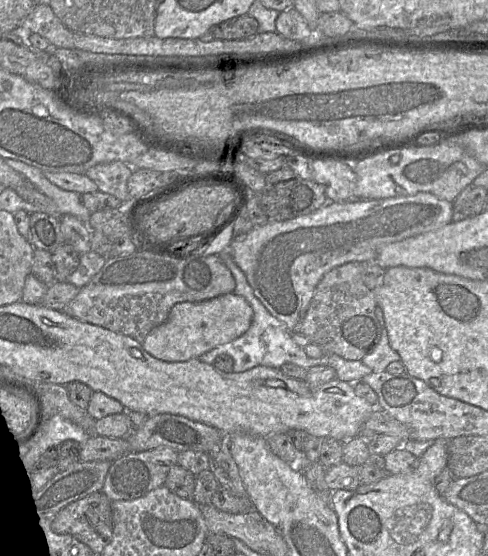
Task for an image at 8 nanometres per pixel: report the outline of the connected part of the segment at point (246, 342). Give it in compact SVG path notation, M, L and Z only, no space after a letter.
M230 247L228 251L222 251L217 254L221 261L231 271L236 286L233 291L235 295L243 297L251 305L254 311L253 322L249 330L241 337L217 346L214 349L202 354L199 359L208 364L213 364L214 360L220 355L228 355L233 359L233 373L240 373L252 369L256 366L265 366L270 368L280 368L283 364L292 363L306 370L314 366L330 366L336 372L335 379L346 381L349 383L360 382L361 379L371 374L373 371L363 364L361 360L346 360L338 355L326 354L321 347L313 343L304 343L297 338L293 332L289 330L287 325L275 318L264 307L264 305L254 295L253 289L249 285L245 274L233 261L230 254Z

